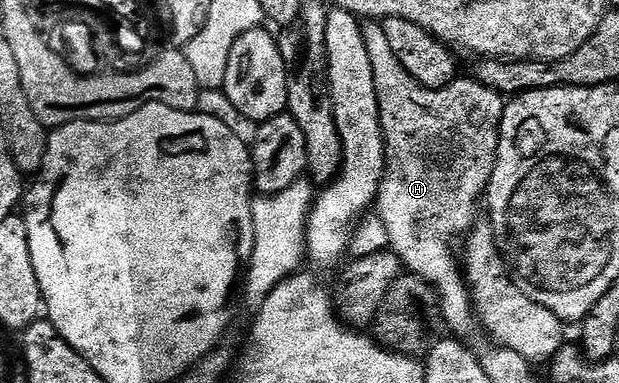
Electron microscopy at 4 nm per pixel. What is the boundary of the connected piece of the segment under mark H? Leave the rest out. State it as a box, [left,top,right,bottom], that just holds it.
[362,19,504,339]

